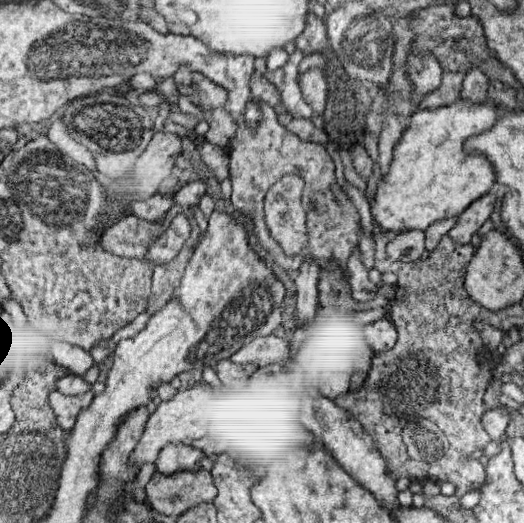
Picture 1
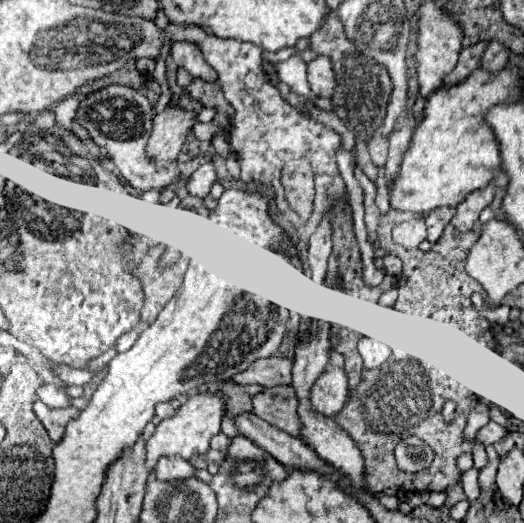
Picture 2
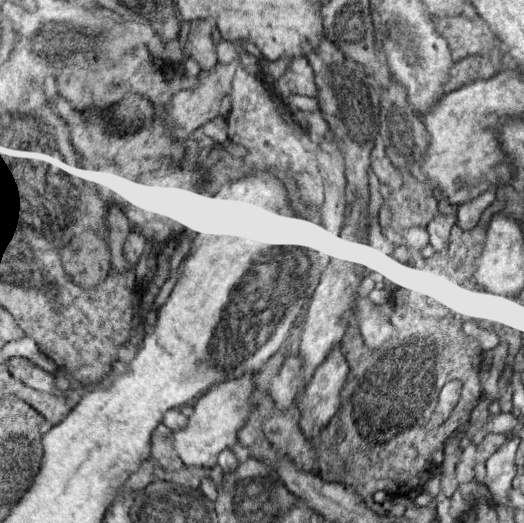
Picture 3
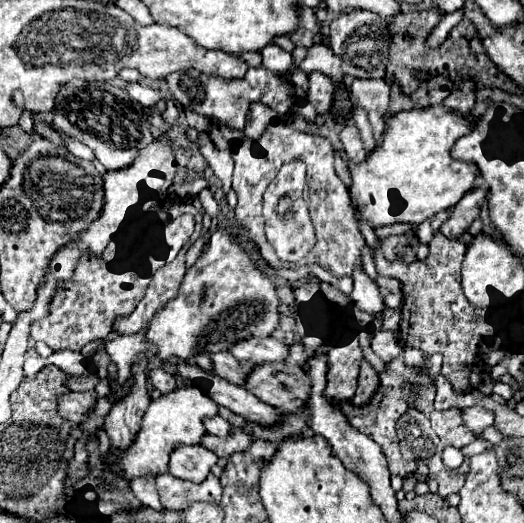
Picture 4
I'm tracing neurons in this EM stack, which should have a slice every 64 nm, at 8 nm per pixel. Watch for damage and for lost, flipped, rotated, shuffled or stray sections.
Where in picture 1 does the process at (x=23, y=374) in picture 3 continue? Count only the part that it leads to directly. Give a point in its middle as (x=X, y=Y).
(x=71, y=385)

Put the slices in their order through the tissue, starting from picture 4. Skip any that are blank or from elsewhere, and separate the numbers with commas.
4, 1, 2, 3

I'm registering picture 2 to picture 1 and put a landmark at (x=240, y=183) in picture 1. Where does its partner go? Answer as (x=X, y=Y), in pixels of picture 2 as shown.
(x=249, y=166)

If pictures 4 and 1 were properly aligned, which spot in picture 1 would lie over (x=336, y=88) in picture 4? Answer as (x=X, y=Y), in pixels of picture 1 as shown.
(x=335, y=90)

